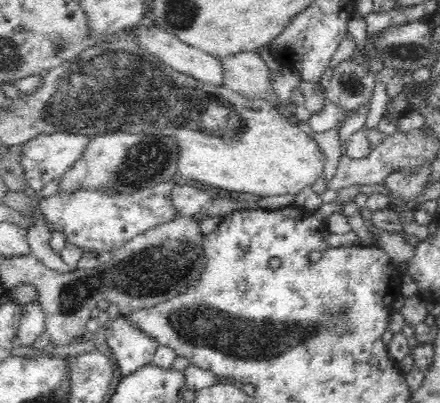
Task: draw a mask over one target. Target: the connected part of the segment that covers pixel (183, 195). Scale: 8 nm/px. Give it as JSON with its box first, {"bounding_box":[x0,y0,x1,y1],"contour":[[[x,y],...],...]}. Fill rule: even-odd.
{"bounding_box":[172,183,217,217],"contour":[[[186,183],[176,186],[172,192],[174,207],[180,211],[180,215],[187,217],[194,217],[204,211],[208,204],[212,204],[214,198],[217,198],[216,190],[201,190]]]}

